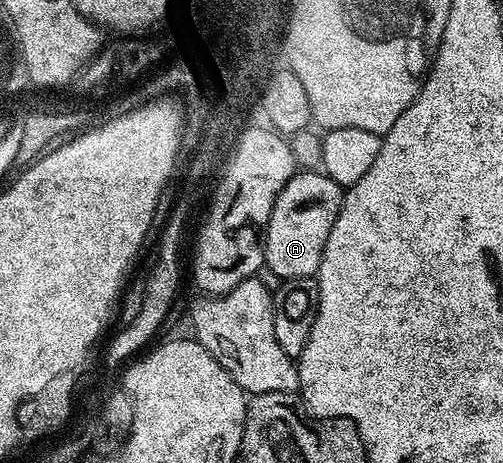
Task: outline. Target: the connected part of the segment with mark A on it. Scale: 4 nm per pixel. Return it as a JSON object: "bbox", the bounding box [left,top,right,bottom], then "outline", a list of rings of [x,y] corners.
{"bbox":[262,170,344,280],"outline":[[[300,170],[278,192],[268,225],[262,231],[264,265],[287,280],[310,278],[319,271],[322,252],[326,248],[326,236],[334,228],[334,220],[344,201],[344,190],[330,176],[315,170]]]}

